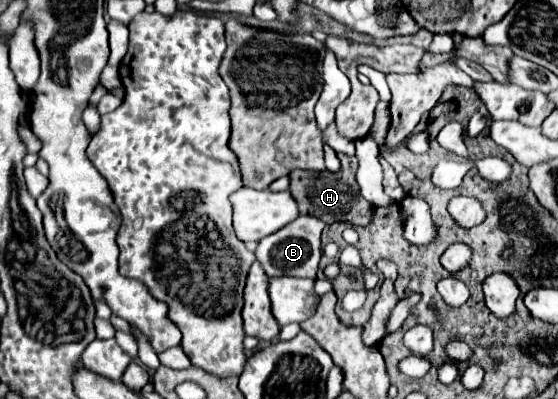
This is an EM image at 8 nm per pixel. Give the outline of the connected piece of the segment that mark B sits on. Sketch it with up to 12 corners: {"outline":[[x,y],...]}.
{"outline":[[300,215],[258,243],[268,277],[316,277],[324,223]]}

